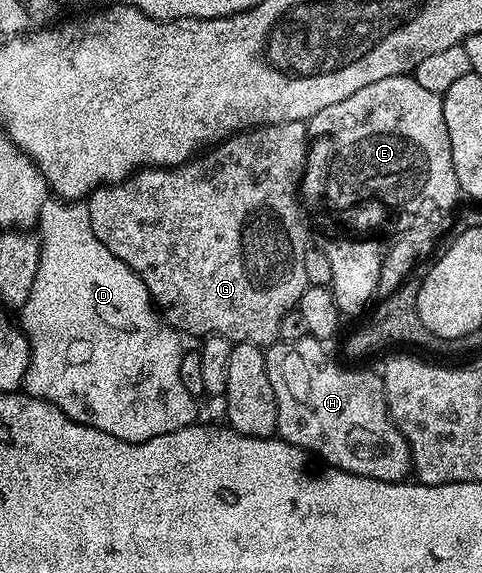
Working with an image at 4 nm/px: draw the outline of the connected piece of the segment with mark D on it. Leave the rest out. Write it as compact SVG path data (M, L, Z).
M51 198L43 202L35 228L41 242L39 268L35 270L31 294L19 309L19 327L29 340L24 391L63 410L75 422L132 444L194 423L198 419L198 401L187 394L179 378L182 337L157 311L141 279L95 238L88 207L81 202Z

